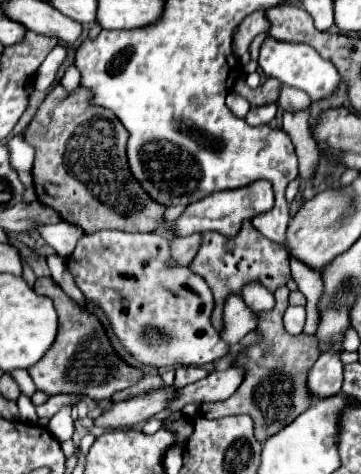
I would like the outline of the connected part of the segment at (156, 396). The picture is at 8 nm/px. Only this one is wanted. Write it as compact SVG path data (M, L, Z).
M162 386L156 390L148 390L144 394L138 394L130 400L116 402L110 412L98 416L94 420L96 426L104 428L132 428L142 420L150 420L158 412L162 412L168 406L168 398L176 394L176 386Z

